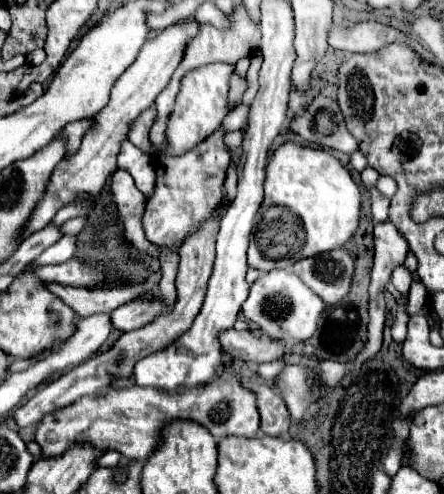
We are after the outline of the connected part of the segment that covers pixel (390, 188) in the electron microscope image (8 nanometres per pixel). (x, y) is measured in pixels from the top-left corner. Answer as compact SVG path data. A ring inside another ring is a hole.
M381 175L377 185L379 185L381 193L387 193L387 197L393 197L397 193L397 181L393 177L389 177L389 175Z

